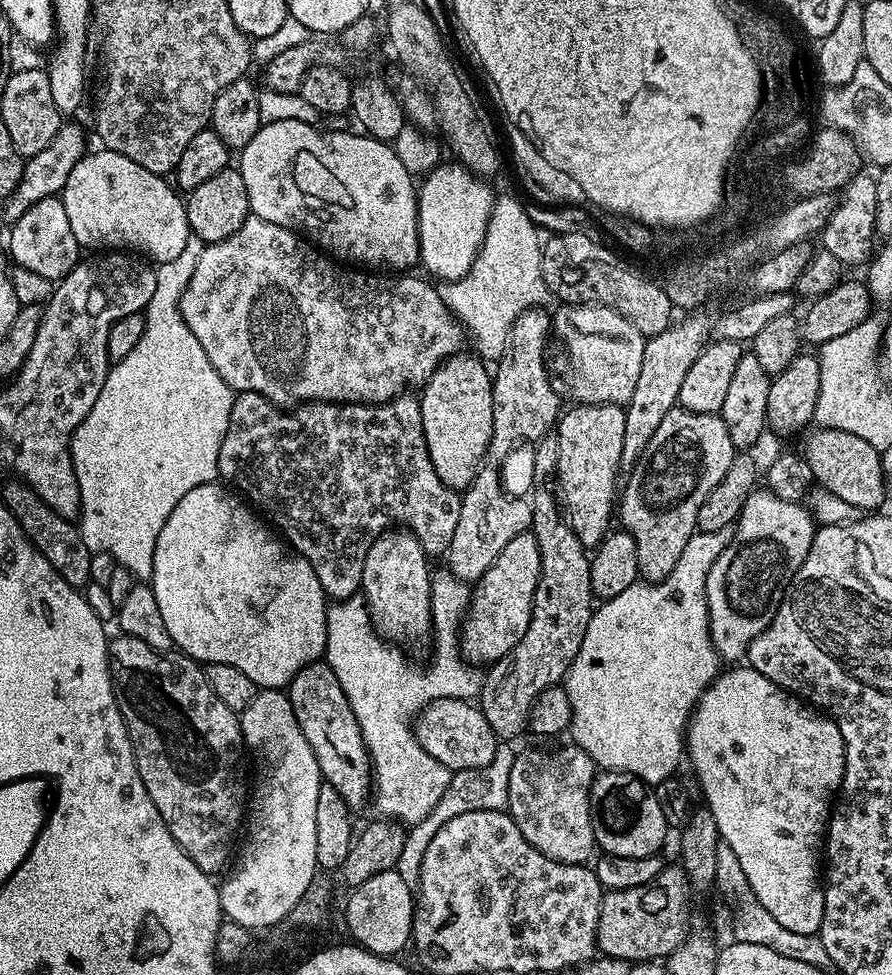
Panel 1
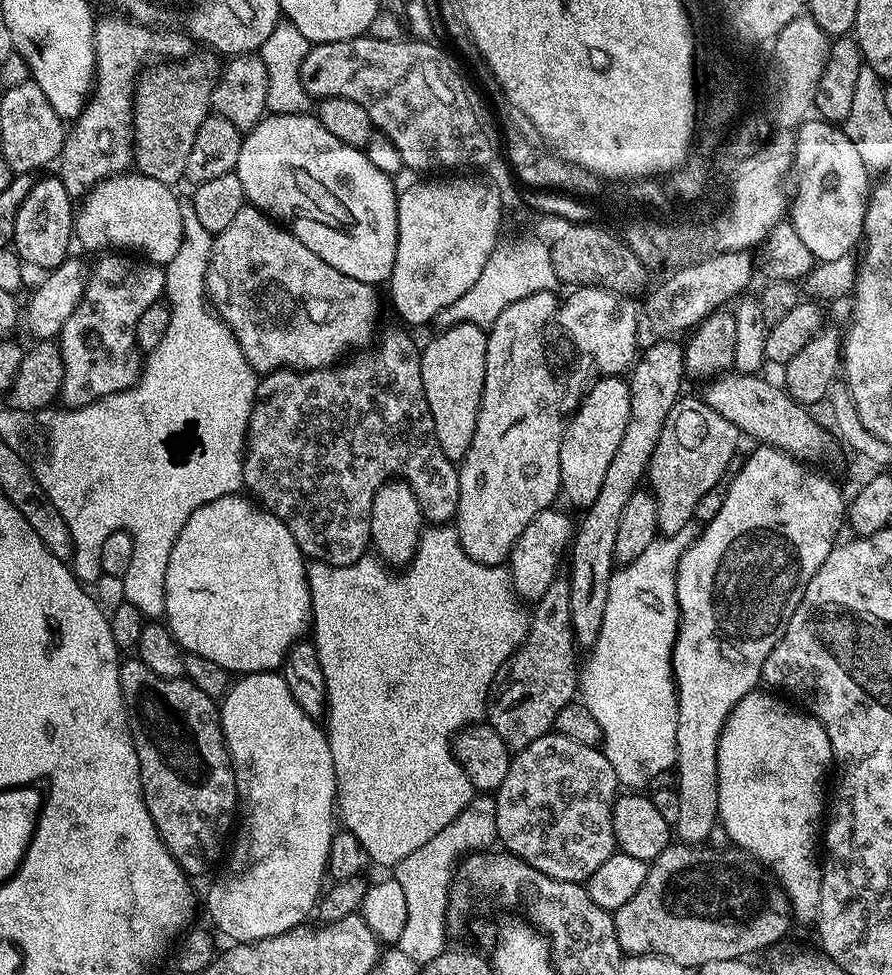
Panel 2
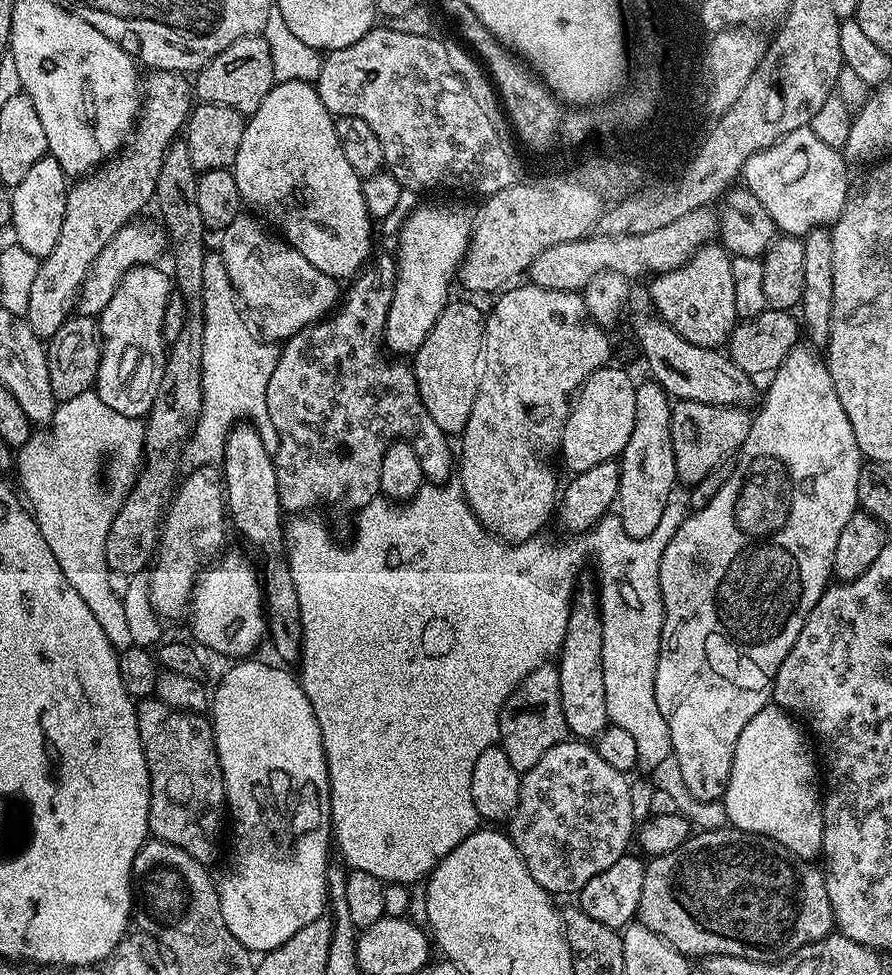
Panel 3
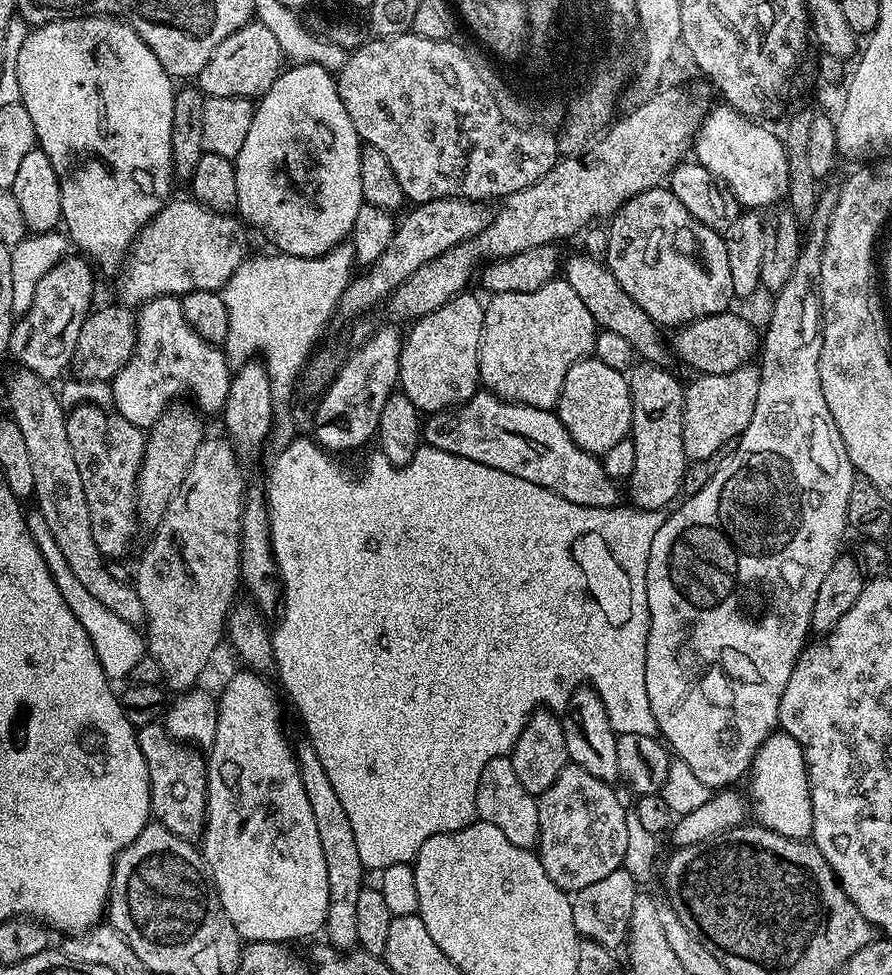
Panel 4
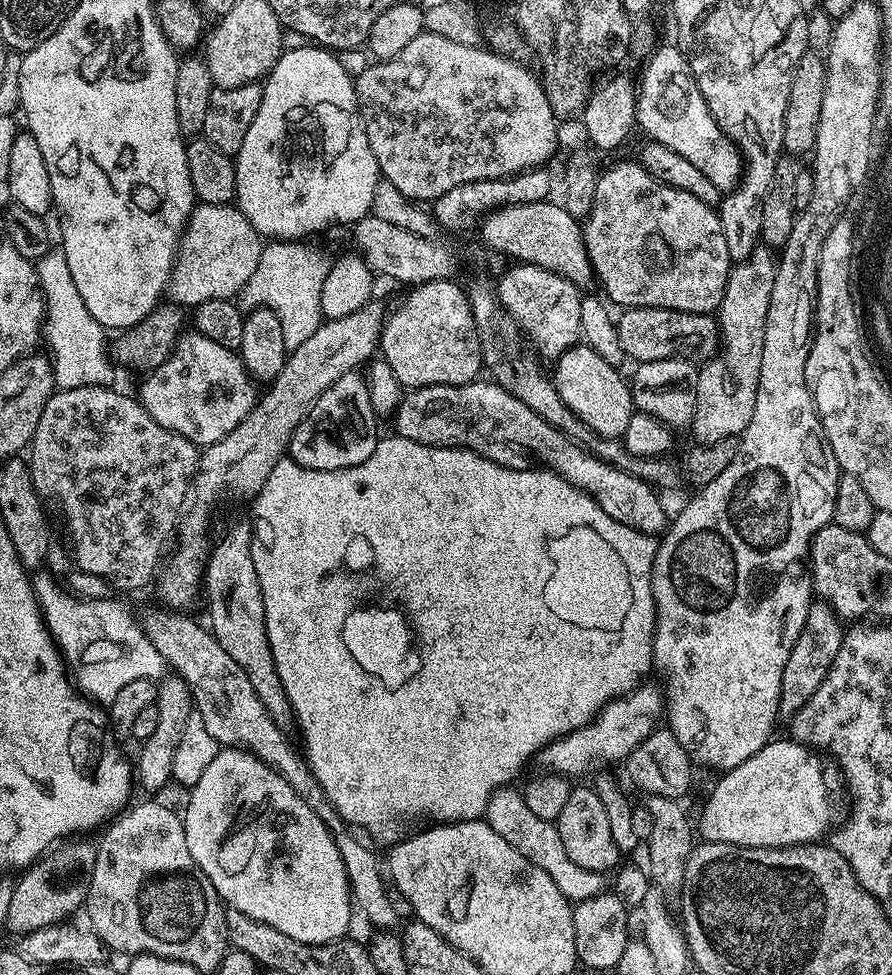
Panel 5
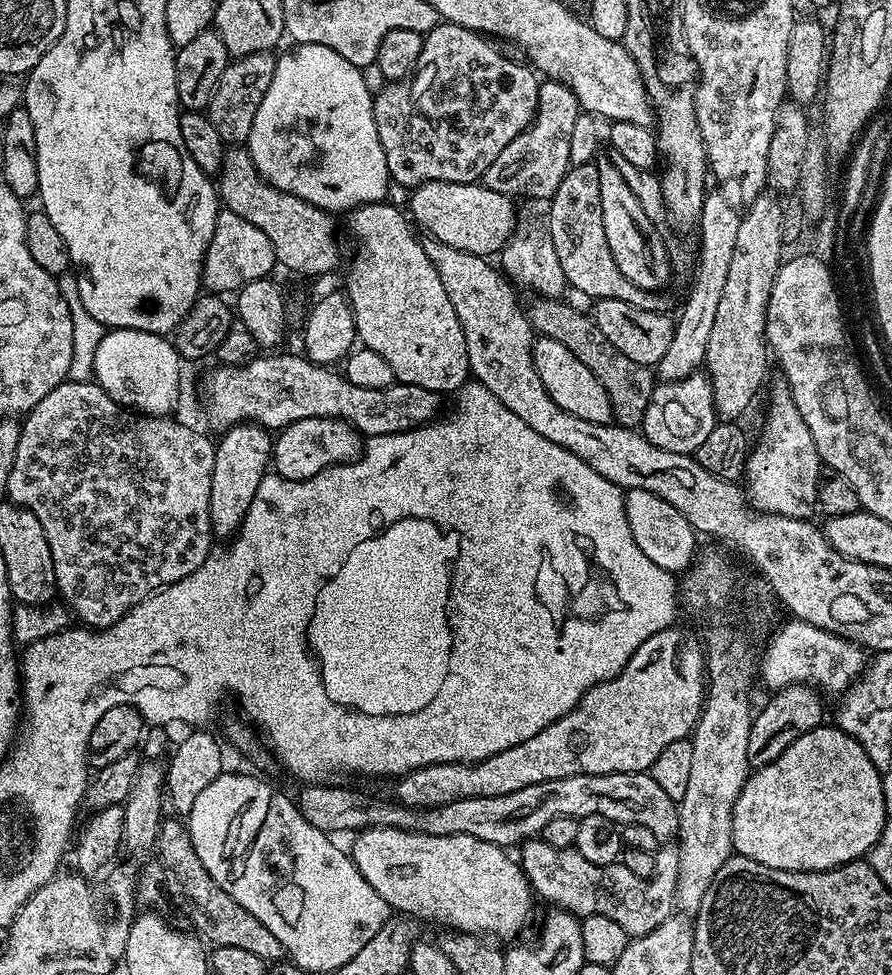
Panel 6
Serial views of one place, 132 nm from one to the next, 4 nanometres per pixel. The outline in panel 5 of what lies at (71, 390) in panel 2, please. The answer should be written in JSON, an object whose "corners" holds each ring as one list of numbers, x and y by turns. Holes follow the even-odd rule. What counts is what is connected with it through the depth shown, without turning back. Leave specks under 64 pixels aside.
{"corners":[[188,330,181,335,176,348,158,367,147,373,140,388,140,405,166,430,182,434,198,446,207,446,226,438,258,399,257,381,248,375,239,355,218,342,210,342,201,332]]}

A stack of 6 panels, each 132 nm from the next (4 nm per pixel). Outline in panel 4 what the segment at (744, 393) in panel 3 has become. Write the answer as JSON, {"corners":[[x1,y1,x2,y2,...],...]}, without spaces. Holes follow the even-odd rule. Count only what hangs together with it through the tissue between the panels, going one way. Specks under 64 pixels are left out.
{"corners":[[587,254,579,255,572,256,569,260,567,257,563,261,562,276,570,286,574,286,578,298,582,298,582,303,586,305,586,310,590,310,597,325,603,330,613,331,619,337,626,338,641,361,663,365,670,352,666,347,665,337,664,340,660,337,661,329,650,318,650,314,646,314,646,310,642,310,642,306,638,306,638,302,634,302,634,298,630,298,630,294,626,294,622,286,618,286,618,278,614,278,603,259]]}

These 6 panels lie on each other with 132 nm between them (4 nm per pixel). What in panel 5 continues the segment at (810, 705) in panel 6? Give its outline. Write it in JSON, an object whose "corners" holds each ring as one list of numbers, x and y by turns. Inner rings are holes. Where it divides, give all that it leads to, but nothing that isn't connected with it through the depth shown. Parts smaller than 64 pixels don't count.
{"corners":[[813,602,808,607,806,626,802,626,802,634,798,634,798,642,794,642,794,650,790,658,786,658,786,667,782,670,782,694,780,695,780,716,795,716,822,682,826,682,826,674,830,674,830,666,834,666,834,658,838,658,838,650,842,650,845,625,832,607,823,602]]}

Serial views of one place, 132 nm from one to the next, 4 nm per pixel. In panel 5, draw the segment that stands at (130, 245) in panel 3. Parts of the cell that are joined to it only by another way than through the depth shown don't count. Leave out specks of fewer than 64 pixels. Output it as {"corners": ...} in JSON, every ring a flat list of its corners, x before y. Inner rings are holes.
{"corners":[[201,204,192,209,192,216,180,234,180,246,176,249,176,265,172,267,172,279,168,281,166,296,171,303,185,309,195,309,202,302,210,302,214,298,231,300,239,297,244,291,246,282,250,282,250,274,258,270,262,237,254,230,252,223,232,204]]}

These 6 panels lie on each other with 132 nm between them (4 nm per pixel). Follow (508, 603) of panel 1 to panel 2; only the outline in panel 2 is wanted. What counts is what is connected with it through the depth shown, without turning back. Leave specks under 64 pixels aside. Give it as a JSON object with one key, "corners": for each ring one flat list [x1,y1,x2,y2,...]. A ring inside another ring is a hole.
{"corners":[[553,506,542,510,518,534,518,542,514,542,512,552,507,558,506,567,512,577,512,587,525,601,535,602,550,590,550,586,558,579,556,572,560,568,560,559,565,559,570,548,570,541,574,535,574,520,564,512,559,512,559,507]]}

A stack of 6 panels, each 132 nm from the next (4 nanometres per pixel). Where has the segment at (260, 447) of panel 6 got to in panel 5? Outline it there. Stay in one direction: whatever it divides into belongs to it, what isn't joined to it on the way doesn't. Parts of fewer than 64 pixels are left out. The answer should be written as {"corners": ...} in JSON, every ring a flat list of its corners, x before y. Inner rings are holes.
{"corners":[[247,519,234,521,217,540,215,537,204,567,202,592,206,600,208,596,206,624,218,646,242,666,246,678,250,678,250,686,254,686,254,694,258,694,262,706,266,706,266,714,274,718,279,728,291,729,294,724,292,707,278,668,274,666,274,654,266,634,264,591,258,586,258,574,254,570,252,526]]}

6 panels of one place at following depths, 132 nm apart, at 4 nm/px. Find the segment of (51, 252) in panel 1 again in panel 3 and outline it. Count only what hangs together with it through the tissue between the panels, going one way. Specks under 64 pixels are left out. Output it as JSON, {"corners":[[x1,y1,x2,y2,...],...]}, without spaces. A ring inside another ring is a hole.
{"corners":[[51,155,38,158,34,166,12,189,12,222,10,232,13,232,15,243,26,250,26,254,43,258,54,250,58,242,58,234,62,231,62,218,66,218,66,198,70,187,69,177,64,175,62,166]]}

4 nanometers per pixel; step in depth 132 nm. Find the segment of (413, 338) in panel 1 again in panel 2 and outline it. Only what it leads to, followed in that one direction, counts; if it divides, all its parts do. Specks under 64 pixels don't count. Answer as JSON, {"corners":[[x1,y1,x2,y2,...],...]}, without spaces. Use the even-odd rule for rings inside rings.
{"corners":[[246,206,238,210,234,222,230,222,226,230,215,233,206,282,216,315,228,325,246,362,258,374,276,372,280,368,327,368,343,357,340,355,344,344,373,339,377,289,366,282,358,282,358,278,346,278,346,274,322,262,322,258,302,246,292,232,275,220,269,220,257,208]]}

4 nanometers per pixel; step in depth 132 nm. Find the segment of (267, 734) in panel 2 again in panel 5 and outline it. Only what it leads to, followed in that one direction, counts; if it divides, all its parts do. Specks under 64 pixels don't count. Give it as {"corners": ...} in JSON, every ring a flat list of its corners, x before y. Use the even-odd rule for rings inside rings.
{"corners":[[224,748,214,758,214,762,206,766,202,778,198,778,198,782,187,793,187,796,188,805,182,808,186,846,190,846,190,855,194,857,194,862,198,862,206,878,210,878,221,900,231,911,246,914,258,922,266,922,266,926,274,926,274,930,282,930,282,934,290,934,290,938,298,938,298,942,307,944,330,944,333,940,342,940,349,935,348,927,352,924,354,905,352,891,348,889,346,866,342,862,342,854,338,854,338,846,330,830,326,830,322,818,318,818,318,814,314,814,314,810,310,810,306,802,302,802,302,798,296,793,294,786,286,782,286,778,279,776,273,768,266,766,266,762,262,762,252,752,246,752,243,748]]}

